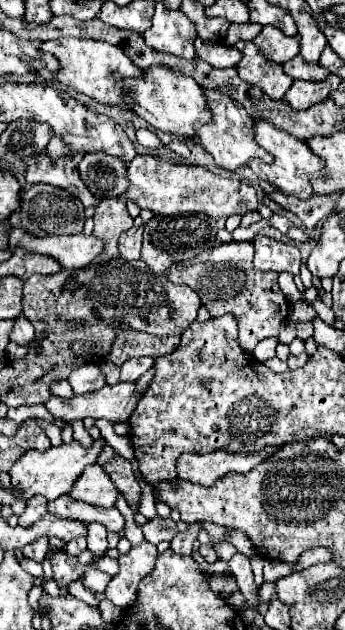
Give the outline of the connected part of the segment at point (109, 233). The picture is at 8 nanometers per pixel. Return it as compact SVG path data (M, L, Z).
M106 198L106 216L94 218L96 224L96 238L104 240L104 250L96 258L96 262L108 262L112 258L118 258L118 238L122 232L132 228L132 216L126 210L124 198Z

